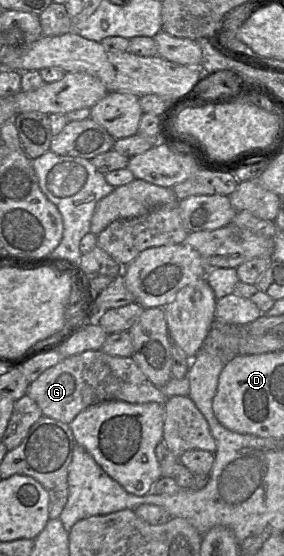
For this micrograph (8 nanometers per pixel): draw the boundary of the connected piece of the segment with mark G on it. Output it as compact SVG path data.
M85 351L66 357L30 383L26 395L34 400L43 416L65 424L87 407L104 401L131 404L156 402L164 405L167 397L142 372L131 357L110 356L103 351Z

